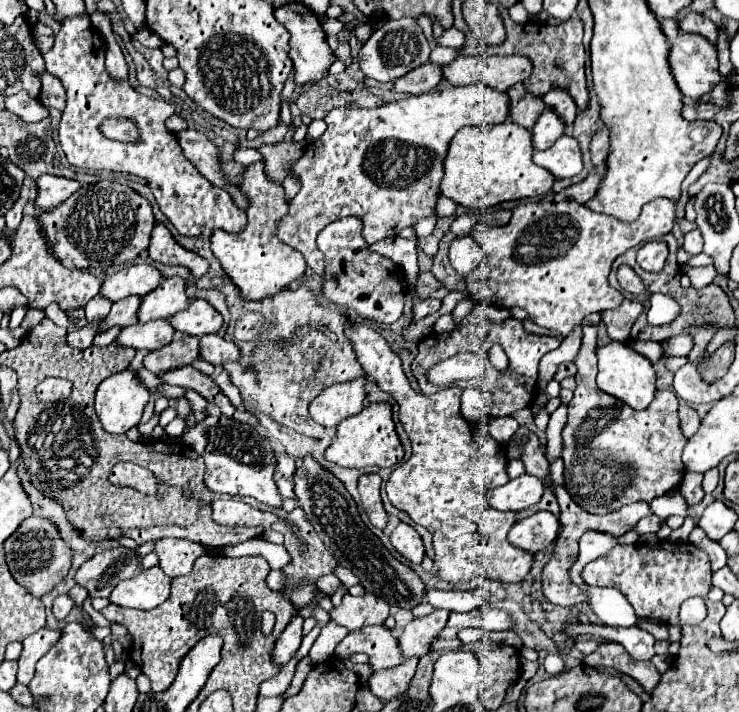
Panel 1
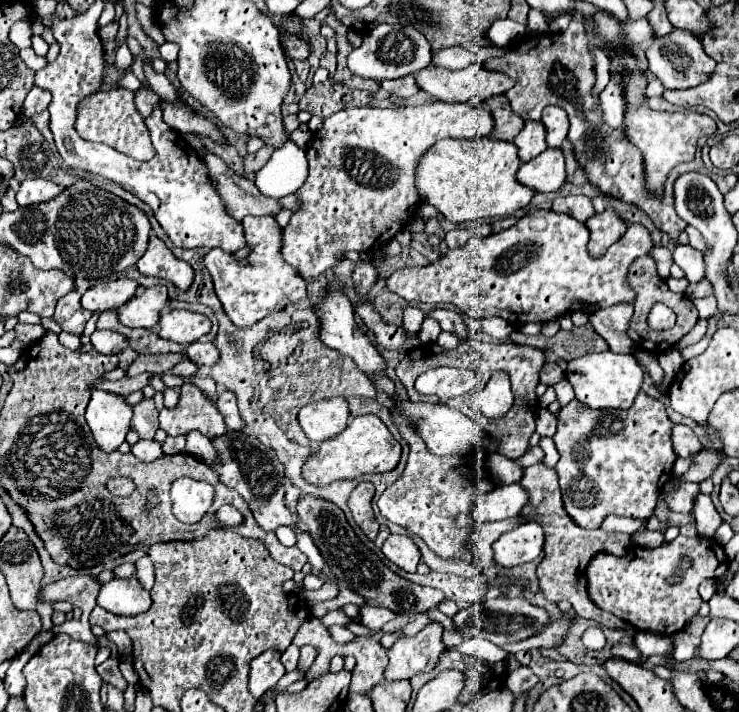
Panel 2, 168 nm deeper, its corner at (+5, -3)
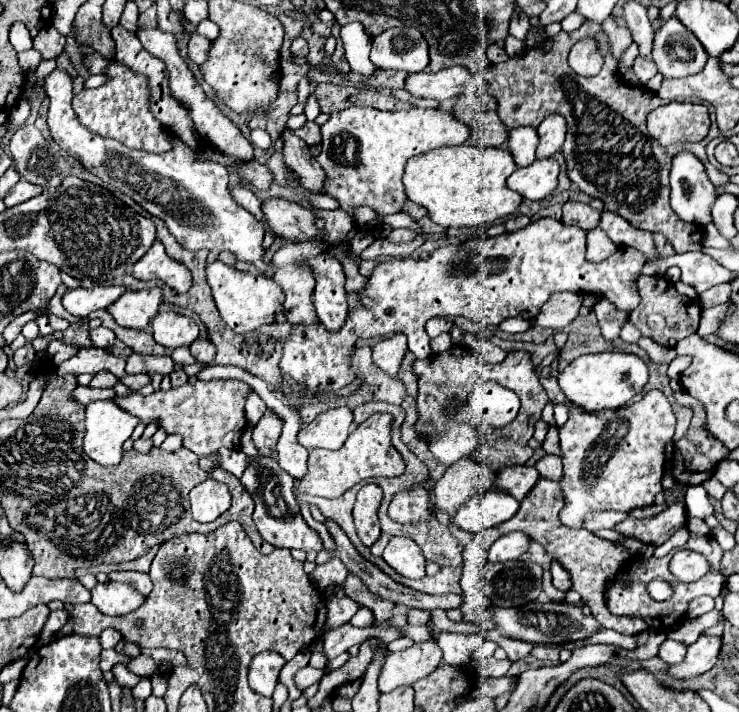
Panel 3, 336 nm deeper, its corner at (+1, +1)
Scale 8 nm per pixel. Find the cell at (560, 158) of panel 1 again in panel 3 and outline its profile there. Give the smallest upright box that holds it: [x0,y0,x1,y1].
[506,158,558,200]

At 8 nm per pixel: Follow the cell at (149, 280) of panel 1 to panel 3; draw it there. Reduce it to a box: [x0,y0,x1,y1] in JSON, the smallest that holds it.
[62,286,126,316]

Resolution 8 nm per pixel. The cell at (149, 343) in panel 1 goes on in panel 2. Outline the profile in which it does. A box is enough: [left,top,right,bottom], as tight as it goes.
[90,330,130,354]

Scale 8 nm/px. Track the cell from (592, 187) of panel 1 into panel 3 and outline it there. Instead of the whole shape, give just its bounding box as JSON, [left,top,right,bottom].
[562,202,602,232]

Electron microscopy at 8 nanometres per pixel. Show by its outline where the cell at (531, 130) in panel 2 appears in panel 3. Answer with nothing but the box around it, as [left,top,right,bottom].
[506,128,538,168]

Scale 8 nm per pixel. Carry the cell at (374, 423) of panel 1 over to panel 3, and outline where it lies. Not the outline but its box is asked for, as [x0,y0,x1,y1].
[300,414,404,498]

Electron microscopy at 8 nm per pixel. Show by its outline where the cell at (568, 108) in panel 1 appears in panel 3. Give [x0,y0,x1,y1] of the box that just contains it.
[536,116,566,158]

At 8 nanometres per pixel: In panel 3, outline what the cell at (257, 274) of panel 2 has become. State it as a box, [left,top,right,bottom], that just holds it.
[206,260,284,334]

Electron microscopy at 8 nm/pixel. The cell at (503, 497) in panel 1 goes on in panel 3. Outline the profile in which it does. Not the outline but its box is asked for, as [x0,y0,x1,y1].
[452,490,520,534]

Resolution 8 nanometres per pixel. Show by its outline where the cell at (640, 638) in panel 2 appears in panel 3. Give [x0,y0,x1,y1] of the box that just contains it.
[658,640,687,664]

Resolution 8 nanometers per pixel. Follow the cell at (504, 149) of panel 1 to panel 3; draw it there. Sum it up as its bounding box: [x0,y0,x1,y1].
[402,144,520,228]

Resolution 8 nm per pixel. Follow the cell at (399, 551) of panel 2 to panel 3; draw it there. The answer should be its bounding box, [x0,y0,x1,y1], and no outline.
[382,538,426,578]

